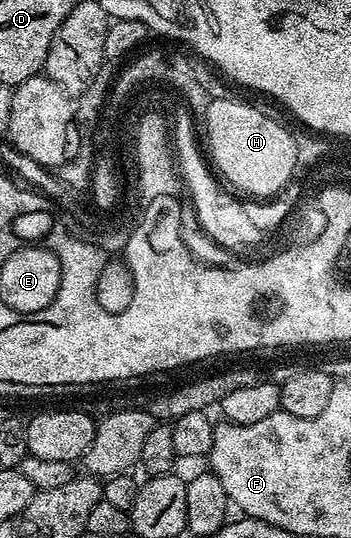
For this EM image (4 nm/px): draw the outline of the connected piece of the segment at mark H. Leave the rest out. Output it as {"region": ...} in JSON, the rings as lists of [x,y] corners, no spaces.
{"region":[[[210,101],[208,110],[202,120],[202,126],[208,132],[208,149],[212,152],[211,164],[215,172],[230,177],[236,184],[243,185],[252,192],[265,193],[271,196],[278,190],[280,183],[287,178],[294,158],[294,143],[287,124],[279,125],[275,116],[267,117],[262,111],[254,111],[254,107],[246,107],[244,101]]]}

